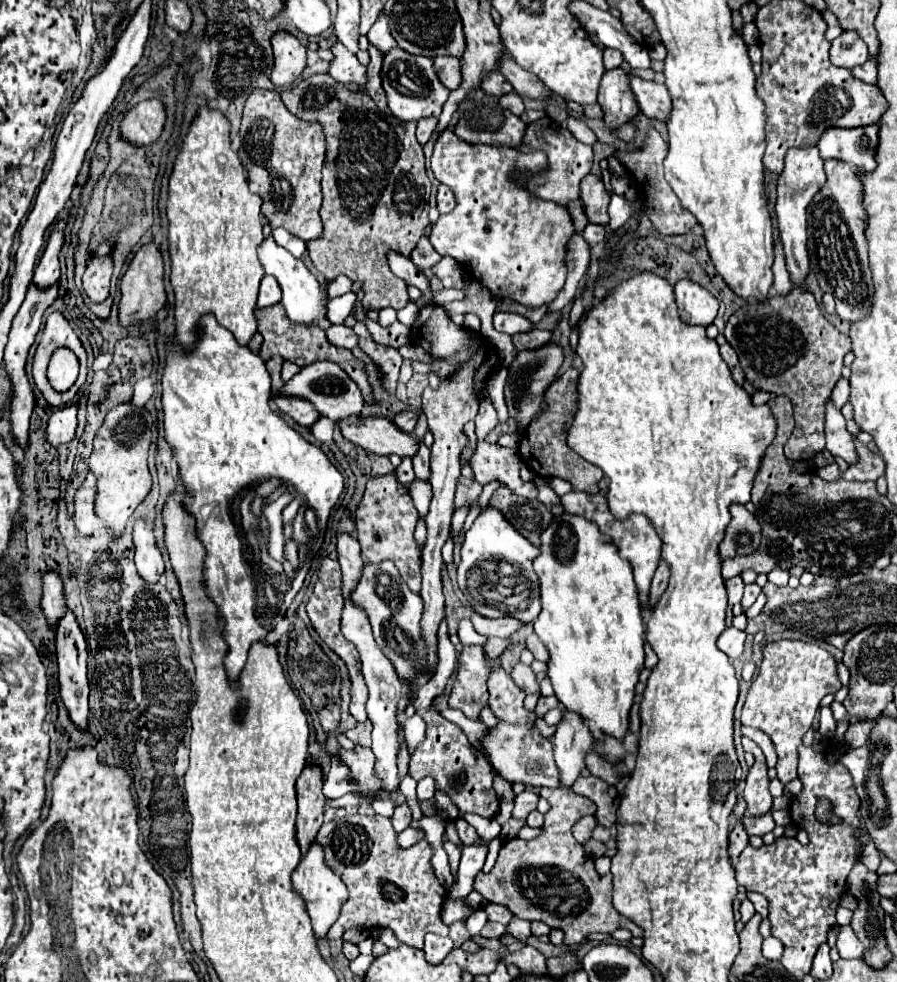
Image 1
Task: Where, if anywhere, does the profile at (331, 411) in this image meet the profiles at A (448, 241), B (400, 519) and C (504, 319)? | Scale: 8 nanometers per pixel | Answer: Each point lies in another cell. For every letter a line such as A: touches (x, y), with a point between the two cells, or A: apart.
A: apart
B: apart
C: apart

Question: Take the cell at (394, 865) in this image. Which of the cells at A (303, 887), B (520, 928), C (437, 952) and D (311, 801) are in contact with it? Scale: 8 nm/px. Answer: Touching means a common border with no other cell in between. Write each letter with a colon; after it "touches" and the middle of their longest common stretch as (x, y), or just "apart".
A: touches (340, 878)
B: apart
C: touches (433, 933)
D: touches (318, 831)

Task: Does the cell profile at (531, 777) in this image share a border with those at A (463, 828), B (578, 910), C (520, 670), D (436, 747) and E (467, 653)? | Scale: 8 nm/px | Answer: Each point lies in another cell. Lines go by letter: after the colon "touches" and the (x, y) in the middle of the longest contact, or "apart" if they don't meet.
A: apart
B: touches (549, 787)
C: touches (517, 684)
D: touches (487, 761)
E: touches (486, 683)

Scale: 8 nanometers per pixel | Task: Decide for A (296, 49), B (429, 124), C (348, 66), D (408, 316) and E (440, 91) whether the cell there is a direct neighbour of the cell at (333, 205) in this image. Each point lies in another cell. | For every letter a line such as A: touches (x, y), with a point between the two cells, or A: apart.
A: touches (289, 86)
B: touches (416, 135)
C: touches (337, 80)
D: touches (405, 306)
E: touches (395, 115)

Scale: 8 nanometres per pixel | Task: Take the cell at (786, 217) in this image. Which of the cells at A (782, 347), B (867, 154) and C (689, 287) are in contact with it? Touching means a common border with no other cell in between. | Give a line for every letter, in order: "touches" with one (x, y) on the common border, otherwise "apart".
A: touches (800, 288)
B: touches (819, 153)
C: apart

